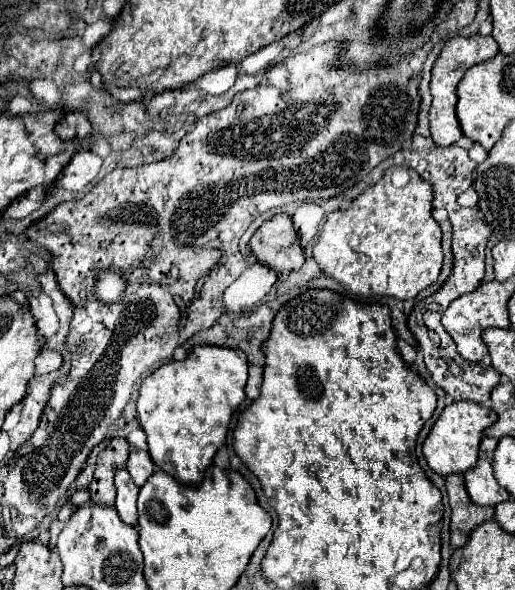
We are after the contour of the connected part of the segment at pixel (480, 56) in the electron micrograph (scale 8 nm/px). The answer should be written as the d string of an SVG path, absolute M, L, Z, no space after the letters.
M474 35L474 37L452 37L450 41L446 41L438 61L434 63L432 83L430 83L430 93L432 93L430 133L432 133L436 145L450 147L462 137L462 129L460 129L460 123L456 119L456 87L458 87L458 83L462 81L462 77L466 75L466 71L472 65L490 61L496 53L498 53L498 45L496 45L494 37Z

